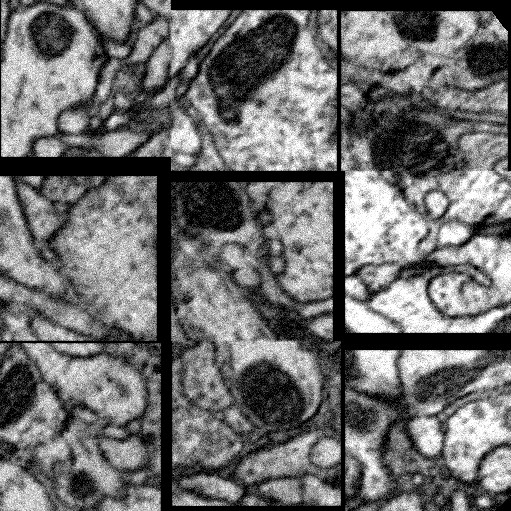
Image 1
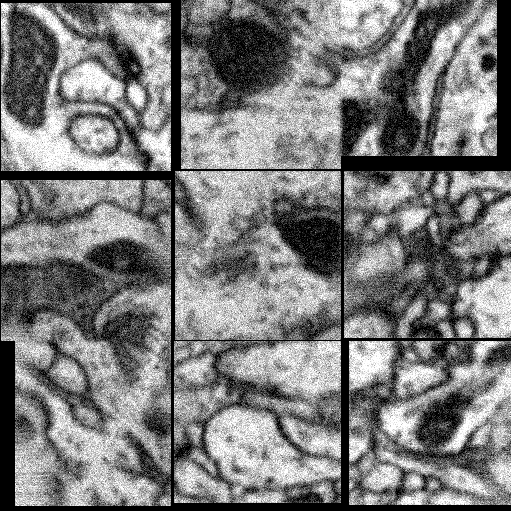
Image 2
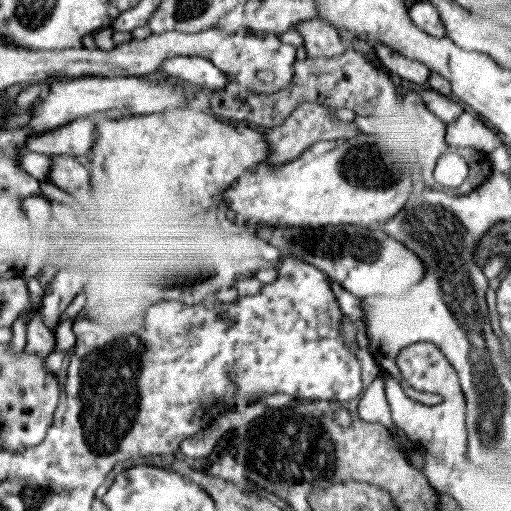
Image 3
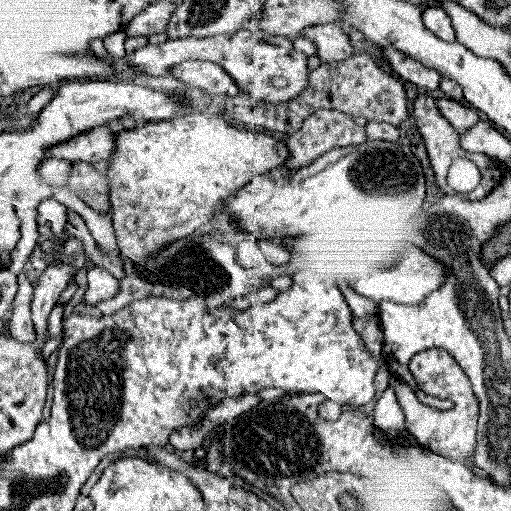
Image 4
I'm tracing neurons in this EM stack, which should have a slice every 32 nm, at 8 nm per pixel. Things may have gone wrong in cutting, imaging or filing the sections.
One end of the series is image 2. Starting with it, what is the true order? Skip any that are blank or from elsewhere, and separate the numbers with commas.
2, 1, 4, 3

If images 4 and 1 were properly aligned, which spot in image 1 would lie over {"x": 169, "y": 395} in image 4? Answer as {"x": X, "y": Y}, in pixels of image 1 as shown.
{"x": 308, "y": 113}

